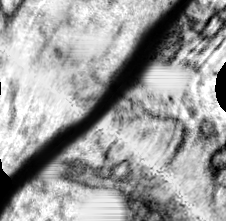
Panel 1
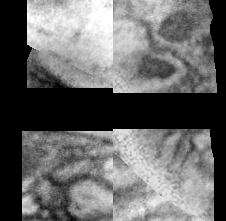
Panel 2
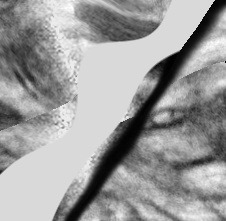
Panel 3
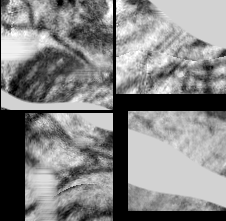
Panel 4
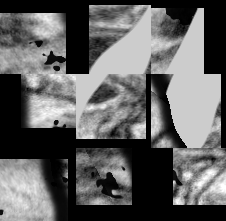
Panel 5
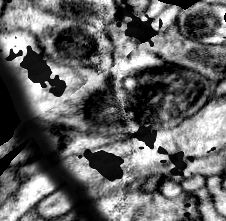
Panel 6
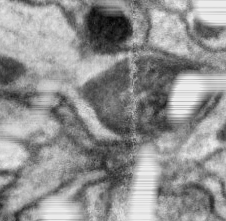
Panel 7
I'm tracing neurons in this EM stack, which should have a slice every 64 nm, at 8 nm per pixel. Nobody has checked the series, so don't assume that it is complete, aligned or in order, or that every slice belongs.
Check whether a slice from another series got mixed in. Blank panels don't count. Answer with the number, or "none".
1

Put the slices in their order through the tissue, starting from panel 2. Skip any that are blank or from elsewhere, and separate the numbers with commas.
2, 5, 4, 6, 3, 7

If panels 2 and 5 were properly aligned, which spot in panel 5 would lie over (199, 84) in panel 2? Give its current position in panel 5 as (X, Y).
(140, 110)

